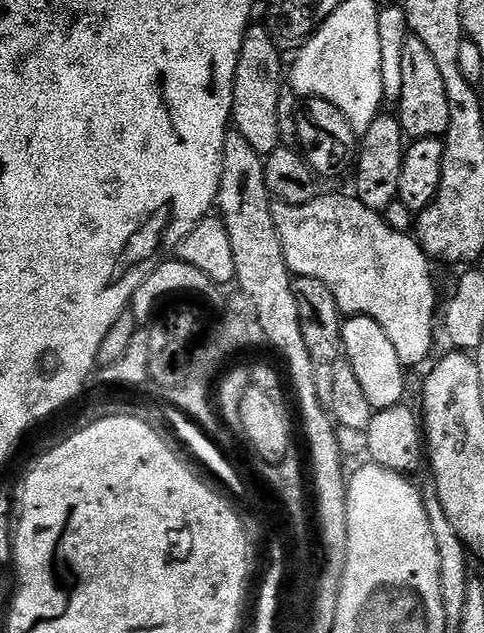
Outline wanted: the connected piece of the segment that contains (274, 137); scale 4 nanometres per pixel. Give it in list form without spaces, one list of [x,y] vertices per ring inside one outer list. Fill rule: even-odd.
[[[251,25],[246,28],[246,36],[240,49],[240,57],[236,65],[236,81],[234,82],[234,113],[232,116],[233,126],[256,149],[256,153],[263,157],[270,155],[276,148],[283,146],[279,130],[279,107],[280,91],[284,86],[284,67],[282,71],[283,52],[278,50],[274,39],[270,36],[269,30],[265,26],[257,27]]]

